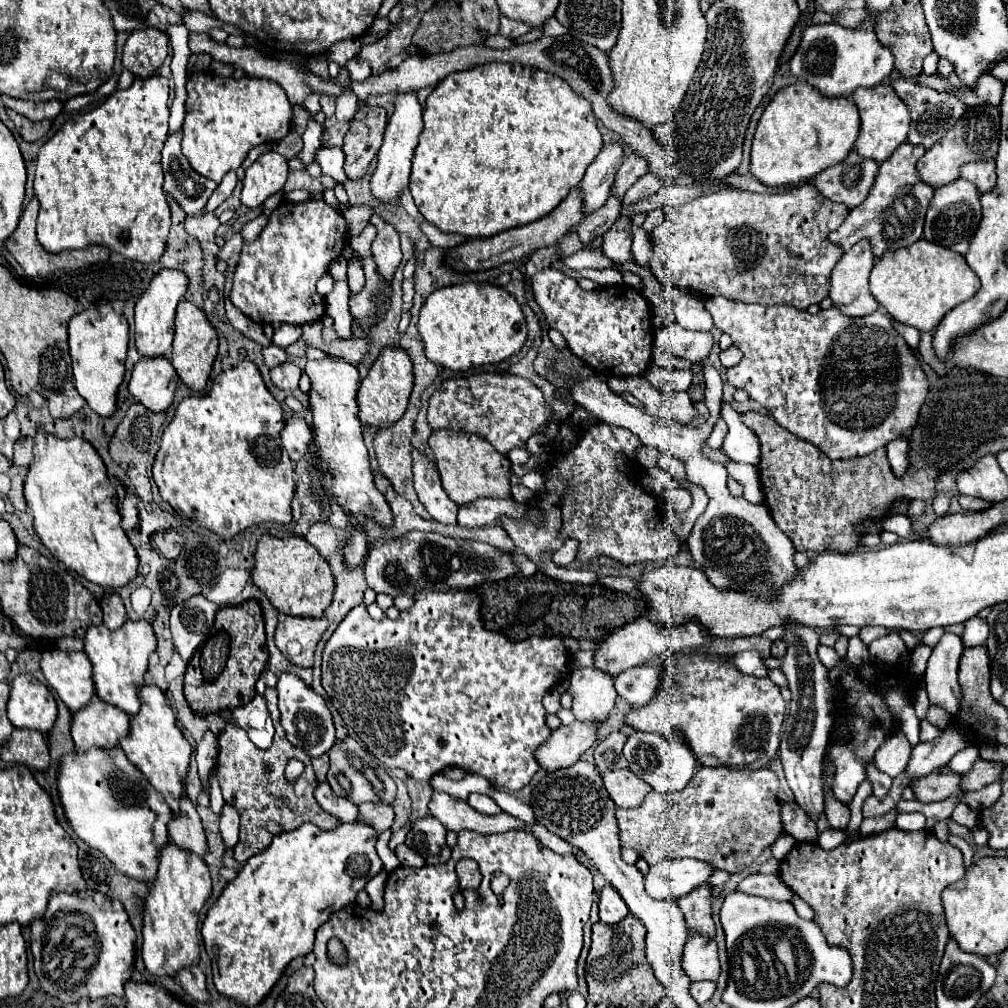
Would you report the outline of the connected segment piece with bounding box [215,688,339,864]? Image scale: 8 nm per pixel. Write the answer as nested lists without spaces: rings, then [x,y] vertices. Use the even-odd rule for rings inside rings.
[[[267,688],[265,700],[267,700],[267,708],[271,712],[271,720],[275,726],[273,744],[267,750],[257,748],[249,740],[247,732],[239,726],[227,724],[223,728],[223,732],[219,734],[219,754],[217,754],[215,774],[219,780],[221,792],[223,792],[223,800],[227,804],[235,806],[239,816],[241,816],[241,836],[239,836],[237,846],[233,848],[233,858],[239,864],[245,864],[253,854],[265,850],[271,844],[273,836],[283,830],[281,812],[277,806],[291,806],[291,812],[297,812],[297,826],[301,826],[305,822],[311,822],[311,824],[319,826],[321,830],[333,830],[339,826],[339,820],[335,816],[331,816],[329,812],[325,812],[313,796],[313,792],[317,788],[317,778],[315,778],[313,768],[311,768],[311,758],[305,754],[305,750],[297,750],[285,738],[283,726],[279,722],[277,688]],[[291,758],[297,758],[305,764],[303,774],[295,782],[289,782],[285,778],[285,766]],[[253,830],[255,830],[255,836],[249,838],[249,832],[253,832]]]

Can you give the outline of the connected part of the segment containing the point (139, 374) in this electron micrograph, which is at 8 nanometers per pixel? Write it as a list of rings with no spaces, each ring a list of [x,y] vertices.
[[[141,358],[133,366],[129,394],[151,412],[165,412],[175,396],[179,376],[167,358]]]

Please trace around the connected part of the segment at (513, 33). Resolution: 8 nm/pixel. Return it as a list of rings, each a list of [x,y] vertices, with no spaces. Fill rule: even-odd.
[[[501,16],[501,20],[499,20],[499,34],[505,36],[505,38],[519,38],[519,36],[523,36],[529,30],[531,28],[527,24],[523,24],[523,22],[509,20],[505,16]]]

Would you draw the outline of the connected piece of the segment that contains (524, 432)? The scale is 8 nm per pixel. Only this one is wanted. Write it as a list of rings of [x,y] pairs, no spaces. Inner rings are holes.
[[[479,372],[479,374],[449,378],[431,394],[427,408],[427,424],[433,432],[447,428],[447,430],[461,430],[467,434],[477,434],[485,438],[503,456],[507,456],[513,448],[523,448],[533,434],[545,430],[551,418],[553,418],[553,408],[545,402],[541,388],[537,388],[531,380],[517,378],[517,374],[501,374],[501,372]]]

